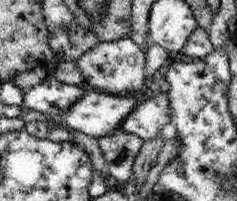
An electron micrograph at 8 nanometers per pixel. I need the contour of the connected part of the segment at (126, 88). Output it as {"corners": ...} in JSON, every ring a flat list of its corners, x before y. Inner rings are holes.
{"corners":[[128,37,117,41,96,43,92,49,74,60,83,77,84,86,109,95,130,95,143,84,145,53]]}

